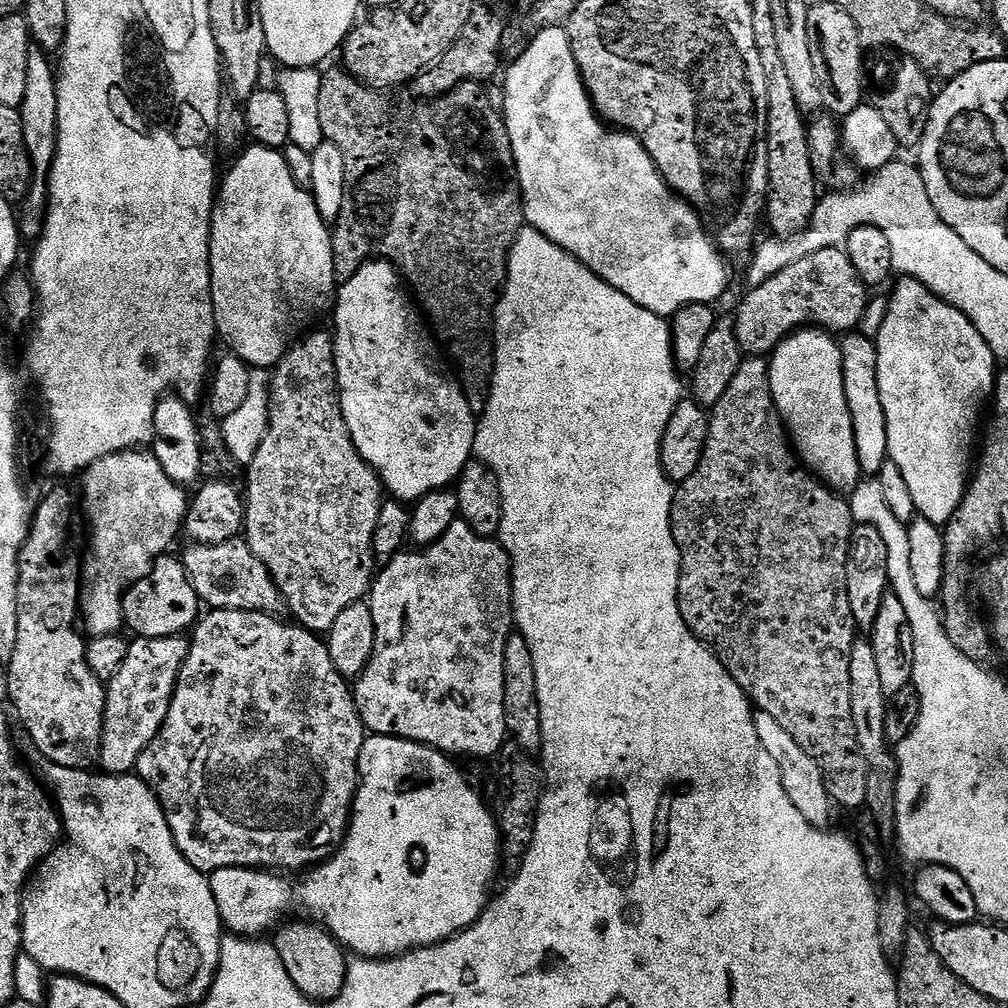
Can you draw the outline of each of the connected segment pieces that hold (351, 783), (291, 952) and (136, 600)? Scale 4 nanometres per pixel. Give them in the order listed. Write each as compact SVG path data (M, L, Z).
M217 608L207 614L209 616L204 616L191 633L188 653L176 679L170 708L154 742L142 750L134 769L135 775L147 782L150 790L160 799L178 850L182 850L186 862L199 872L211 874L223 868L258 868L293 874L311 870L336 853L352 819L352 803L356 801L360 782L360 755L366 739L366 729L356 709L353 689L345 676L338 674L327 643L317 633L292 622L283 624L276 620L280 618L266 612Z
M296 920L288 925L285 923L275 929L274 943L278 950L278 958L282 966L286 966L286 974L290 974L290 978L302 990L302 994L321 1002L332 1000L340 994L346 982L349 957L327 928L304 920Z
M172 554L159 556L150 574L129 588L123 600L125 625L132 628L137 637L142 638L183 635L197 623L200 608L202 609L202 601L189 582L183 561L179 557L172 557Z

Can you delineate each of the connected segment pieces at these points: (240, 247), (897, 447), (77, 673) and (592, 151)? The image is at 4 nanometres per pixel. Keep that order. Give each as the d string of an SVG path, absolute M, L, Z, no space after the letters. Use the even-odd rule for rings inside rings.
M253 143L245 147L235 157L232 169L223 173L218 184L216 207L212 210L212 233L210 234L210 270L212 271L212 309L216 315L216 331L219 339L229 344L231 355L243 360L252 370L272 370L280 363L280 359L288 353L290 345L297 339L296 328L308 324L319 312L329 311L334 300L334 293L338 288L334 258L332 257L332 233L329 221L318 214L318 206L314 202L309 189L298 186L294 182L294 174L290 174L290 166L286 166L283 151L275 148L263 148L262 145Z
M900 278L895 281L896 289L892 292L892 297L887 297L884 321L880 327L880 332L876 335L876 349L878 350L878 394L882 398L882 410L886 414L886 438L888 439L888 459L902 470L902 475L906 478L906 483L910 486L911 497L916 507L916 516L928 519L930 522L944 526L952 519L958 506L964 497L964 491L968 489L970 479L970 469L974 464L974 448L972 443L976 440L976 427L980 424L980 411L985 411L986 405L991 401L996 390L996 377L998 375L998 361L996 355L990 350L990 346L978 334L974 322L962 314L954 306L950 306L940 297L935 296L928 288L918 280L911 278Z
M56 488L53 490L52 493L49 494L48 497L45 498L44 501L37 503L34 508L34 515L32 518L31 525L28 530L28 537L26 538L24 545L22 546L22 550L18 554L18 636L17 641L14 642L14 654L11 656L10 659L6 662L6 673L7 673L7 680L8 680L8 697L7 699L12 702L11 711L14 713L16 711L16 716L18 719L24 723L24 728L28 731L28 736L32 739L32 744L34 747L37 748L38 751L44 755L43 759L47 761L49 764L57 764L58 766L66 766L67 768L83 768L85 770L91 769L93 765L97 763L100 759L100 743L102 742L102 730L104 729L104 707L106 706L106 698L108 697L106 691L106 684L105 681L99 680L94 674L94 670L90 670L90 666L86 662L86 654L88 653L88 645L86 643L86 636L83 631L78 627L78 617L80 616L80 590L82 587L82 564L81 561L78 559L76 560L76 556L74 553L68 549L68 519L72 516L72 496L70 493L67 492L64 488Z
M563 27L543 28L531 37L528 49L508 68L508 77L504 80L504 104L502 115L506 122L506 130L510 134L512 153L516 159L516 179L520 181L520 193L524 195L524 218L529 228L536 228L546 238L550 238L560 248L565 248L576 260L580 260L598 278L602 278L614 290L626 294L638 306L650 310L654 314L671 318L682 306L687 304L712 304L728 288L728 264L725 253L721 252L715 239L696 209L687 200L680 199L669 188L664 176L656 169L656 164L650 154L642 146L642 142L632 133L605 126L596 109L592 107L592 99L584 88L584 80L574 58L574 50L570 46L570 38Z

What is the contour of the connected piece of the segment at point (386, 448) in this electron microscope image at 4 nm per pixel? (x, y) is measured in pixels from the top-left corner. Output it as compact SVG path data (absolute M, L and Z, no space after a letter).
M379 258L369 260L339 285L334 300L334 339L336 381L350 438L354 438L354 446L364 461L380 475L381 484L395 499L415 502L434 490L455 485L460 479L462 470L474 456L472 447L478 420L463 387L453 377L452 381L450 377L443 376L441 353L434 343L433 333L426 327L410 296L408 301L407 295L402 277L393 265Z

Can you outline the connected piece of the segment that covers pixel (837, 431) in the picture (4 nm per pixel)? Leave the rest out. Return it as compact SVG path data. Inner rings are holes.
M815 326L792 333L771 353L768 373L776 409L784 420L784 426L788 429L792 447L799 456L800 463L833 492L852 493L860 485L862 473L854 442L854 422L850 418L850 406L846 402L846 390L842 382L842 354L837 337Z

